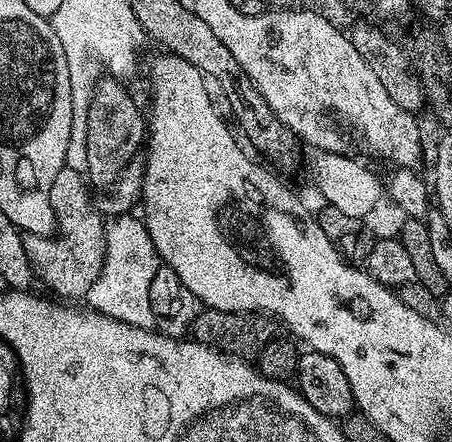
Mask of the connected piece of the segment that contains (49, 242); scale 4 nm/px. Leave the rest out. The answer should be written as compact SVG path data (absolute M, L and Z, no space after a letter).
M68 168L56 175L50 192L56 235L48 237L23 236L22 242L35 278L43 281L58 299L85 298L101 274L105 261L105 235L107 222L94 206L91 186L81 173Z

